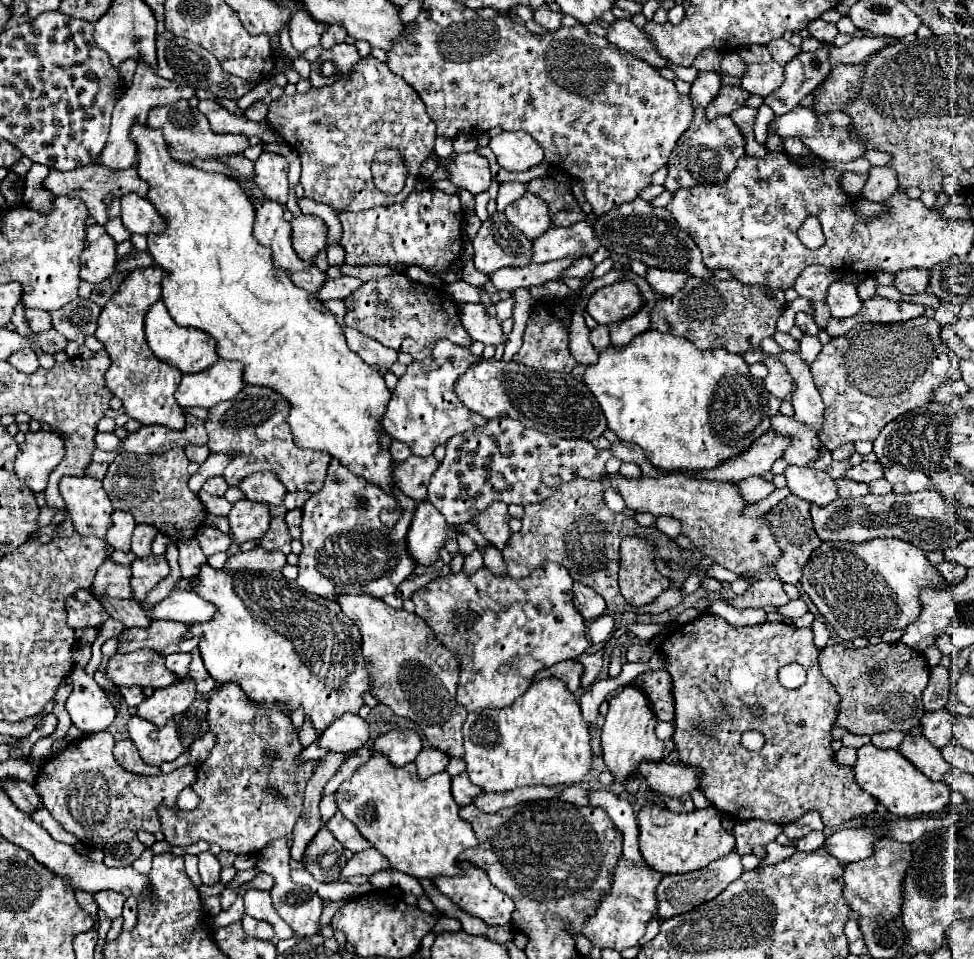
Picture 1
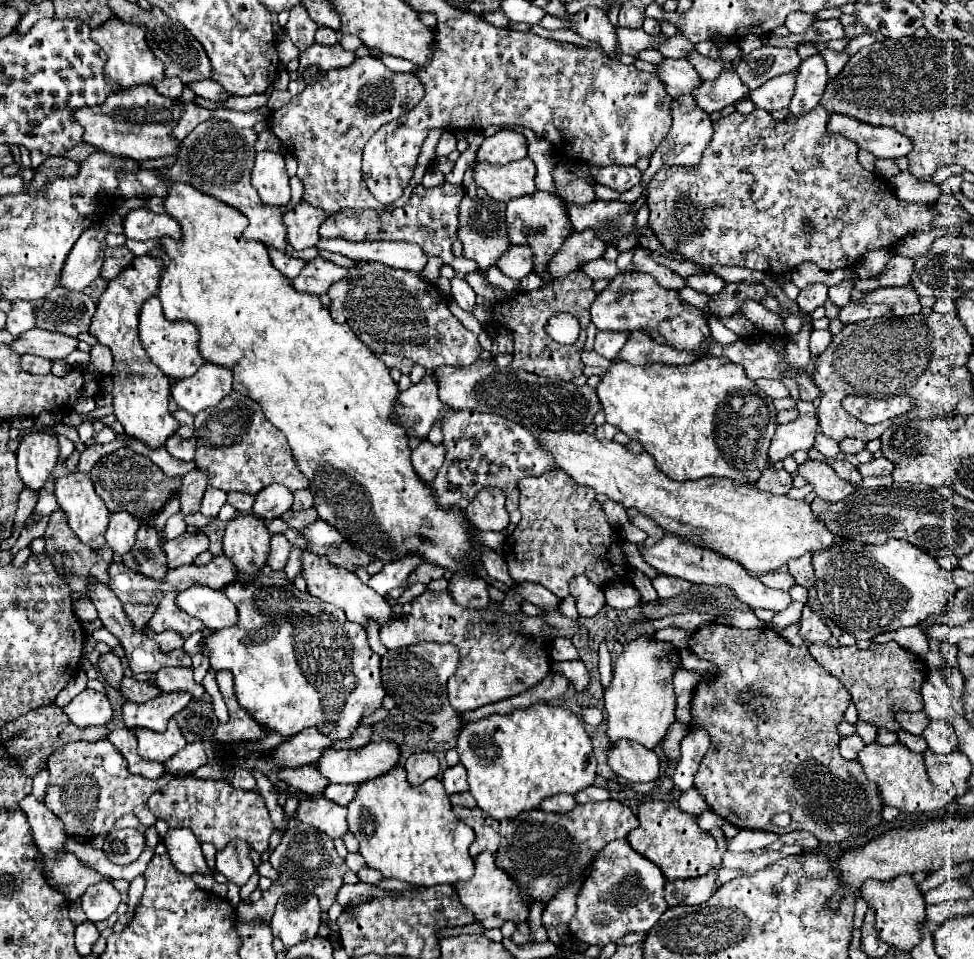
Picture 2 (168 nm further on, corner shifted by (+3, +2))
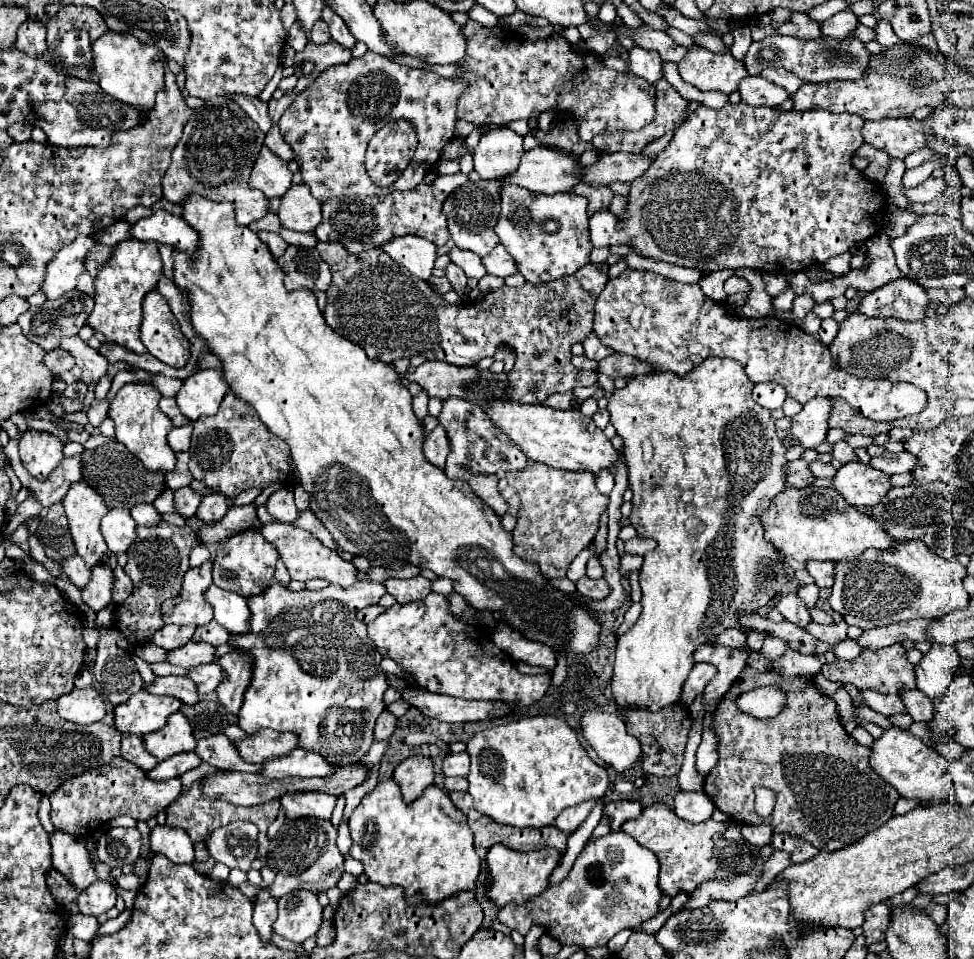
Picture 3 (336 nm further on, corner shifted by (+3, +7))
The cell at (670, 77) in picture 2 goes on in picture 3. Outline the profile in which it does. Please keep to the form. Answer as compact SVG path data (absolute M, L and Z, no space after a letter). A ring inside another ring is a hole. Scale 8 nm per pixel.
M633 47L629 53L629 69L637 77L647 79L651 85L663 79L663 65L665 61L659 57L657 51L645 51L641 47Z

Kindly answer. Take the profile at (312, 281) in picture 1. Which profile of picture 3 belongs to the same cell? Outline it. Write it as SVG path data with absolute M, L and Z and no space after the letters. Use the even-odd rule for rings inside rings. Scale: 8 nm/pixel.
M259 231L257 235L259 235L259 239L261 239L263 243L267 243L267 247L271 249L271 253L273 253L275 259L281 257L281 255L285 253L287 243L281 239L281 235L277 235L277 233L269 233L269 231Z

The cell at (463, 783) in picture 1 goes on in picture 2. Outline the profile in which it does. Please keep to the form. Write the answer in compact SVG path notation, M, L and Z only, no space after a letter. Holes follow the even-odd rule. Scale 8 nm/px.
M459 762L455 766L449 766L443 776L441 782L445 786L447 794L455 794L455 792L465 792L467 790L467 770L465 766Z

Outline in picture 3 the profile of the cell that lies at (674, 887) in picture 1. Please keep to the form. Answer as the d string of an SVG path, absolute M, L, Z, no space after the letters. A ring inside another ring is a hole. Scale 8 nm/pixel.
M743 825L743 831L745 831L745 839L755 847L763 847L771 843L773 837L773 829L769 825Z

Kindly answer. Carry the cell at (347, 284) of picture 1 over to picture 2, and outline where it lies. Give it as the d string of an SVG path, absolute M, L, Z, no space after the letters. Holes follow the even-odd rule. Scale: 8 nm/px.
M313 258L305 264L305 270L297 278L293 278L291 286L297 292L311 292L311 294L325 294L329 286L341 278L345 278L347 268L341 268L333 262L327 262L323 258Z

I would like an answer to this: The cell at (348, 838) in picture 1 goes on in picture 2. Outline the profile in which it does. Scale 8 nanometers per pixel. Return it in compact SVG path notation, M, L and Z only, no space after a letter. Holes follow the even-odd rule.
M323 796L301 800L295 816L331 838L341 838L347 832L347 808Z

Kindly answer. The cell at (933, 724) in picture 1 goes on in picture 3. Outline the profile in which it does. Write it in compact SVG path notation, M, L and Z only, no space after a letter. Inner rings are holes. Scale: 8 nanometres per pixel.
M863 691L861 693L867 701L867 705L879 713L883 713L885 717L893 717L893 715L901 715L901 713L907 713L905 709L905 703L899 695L883 695L883 693L877 693L877 691Z

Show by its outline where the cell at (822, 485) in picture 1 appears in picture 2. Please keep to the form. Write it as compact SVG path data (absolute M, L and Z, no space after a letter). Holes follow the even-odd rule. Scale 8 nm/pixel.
M807 460L799 466L799 474L807 478L807 482L813 486L815 494L827 502L839 502L845 500L849 494L857 490L857 484L849 484L849 480L841 480L833 468L825 462L813 462Z

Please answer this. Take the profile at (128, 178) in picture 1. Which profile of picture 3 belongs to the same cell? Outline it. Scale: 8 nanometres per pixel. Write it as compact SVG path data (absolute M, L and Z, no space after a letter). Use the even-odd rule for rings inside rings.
M225 97L207 99L187 121L183 137L173 149L171 165L163 177L163 195L171 203L183 203L191 193L211 201L229 201L235 205L239 225L249 225L269 213L269 199L261 191L249 189L249 175L263 147L265 133L233 101Z

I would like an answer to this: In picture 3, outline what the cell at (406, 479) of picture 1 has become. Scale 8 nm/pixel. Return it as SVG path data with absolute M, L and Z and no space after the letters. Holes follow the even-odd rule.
M437 425L431 433L425 435L425 441L423 441L423 455L425 459L443 469L445 467L445 457L449 453L449 439L447 439L447 433L441 425Z

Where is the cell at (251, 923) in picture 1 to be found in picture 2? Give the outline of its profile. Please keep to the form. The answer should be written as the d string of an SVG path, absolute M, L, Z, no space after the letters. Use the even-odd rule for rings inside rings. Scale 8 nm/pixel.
M297 824L295 828L289 828L283 834L281 844L273 850L269 862L279 872L279 878L273 882L271 888L263 890L261 900L257 900L255 904L239 904L237 906L237 918L241 922L249 922L255 918L263 918L265 922L269 922L275 912L277 898L285 892L299 892L301 886L303 886L303 892L315 894L319 898L322 910L329 910L337 898L339 888L343 886L343 874L347 872L343 858L337 856L337 850L333 846L333 838L325 836L321 830L317 830L309 824Z

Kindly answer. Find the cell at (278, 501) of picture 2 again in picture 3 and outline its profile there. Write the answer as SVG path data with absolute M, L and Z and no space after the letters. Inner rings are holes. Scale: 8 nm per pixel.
M281 487L275 491L267 503L265 503L269 515L281 523L293 523L299 517L299 511L293 503L293 489L291 487Z

